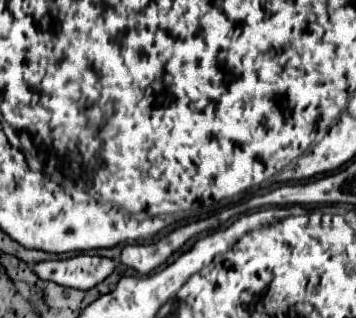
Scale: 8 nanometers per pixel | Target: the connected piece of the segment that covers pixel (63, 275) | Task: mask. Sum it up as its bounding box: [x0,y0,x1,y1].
[32,255,116,289]

